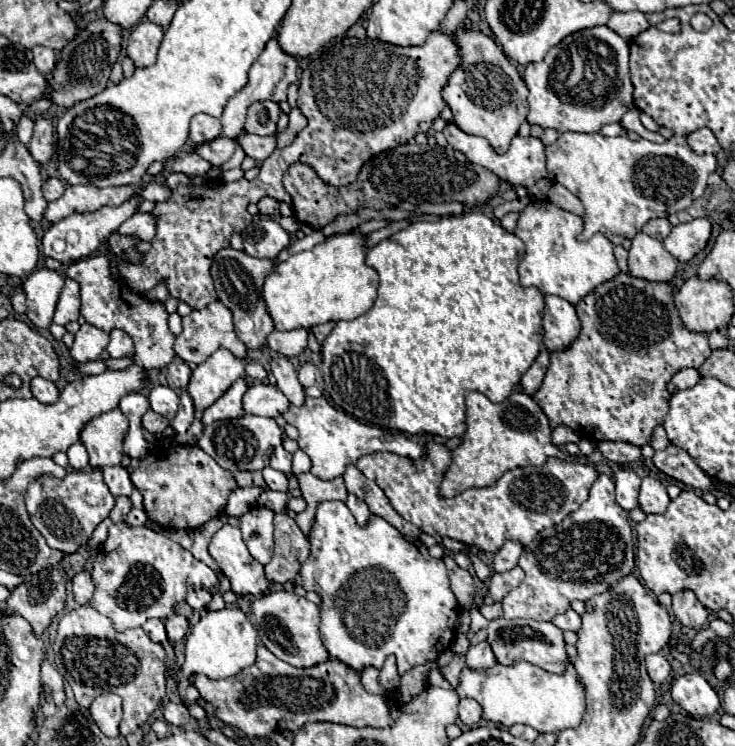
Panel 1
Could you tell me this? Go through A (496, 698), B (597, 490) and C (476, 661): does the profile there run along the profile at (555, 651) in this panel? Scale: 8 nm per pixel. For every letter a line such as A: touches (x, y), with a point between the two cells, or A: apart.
A: touches (536, 665)
B: touches (526, 618)
C: touches (492, 650)

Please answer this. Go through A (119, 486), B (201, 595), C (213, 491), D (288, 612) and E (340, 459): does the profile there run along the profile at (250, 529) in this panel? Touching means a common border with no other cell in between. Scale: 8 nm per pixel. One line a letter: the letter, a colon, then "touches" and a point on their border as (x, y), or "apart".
A: apart
B: apart
C: apart
D: apart
E: apart

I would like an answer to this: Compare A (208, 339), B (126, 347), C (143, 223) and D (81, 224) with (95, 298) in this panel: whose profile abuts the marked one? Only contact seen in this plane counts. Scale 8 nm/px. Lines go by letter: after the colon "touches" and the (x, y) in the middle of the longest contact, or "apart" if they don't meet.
A: touches (175, 346)
B: touches (128, 335)
C: touches (129, 234)
D: touches (81, 257)

